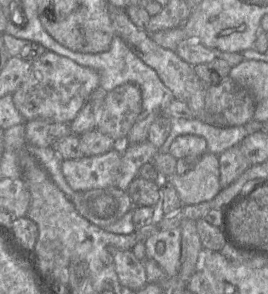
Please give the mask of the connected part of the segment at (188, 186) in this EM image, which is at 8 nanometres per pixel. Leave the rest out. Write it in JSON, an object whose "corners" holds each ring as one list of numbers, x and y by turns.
{"corners":[[205,152,201,157,195,167,187,171,183,175,172,174,169,177,162,178,167,179,175,187,179,199,183,205,195,205,204,201,209,201,213,199,221,190,220,185,220,167,219,167,219,157,213,153]]}

